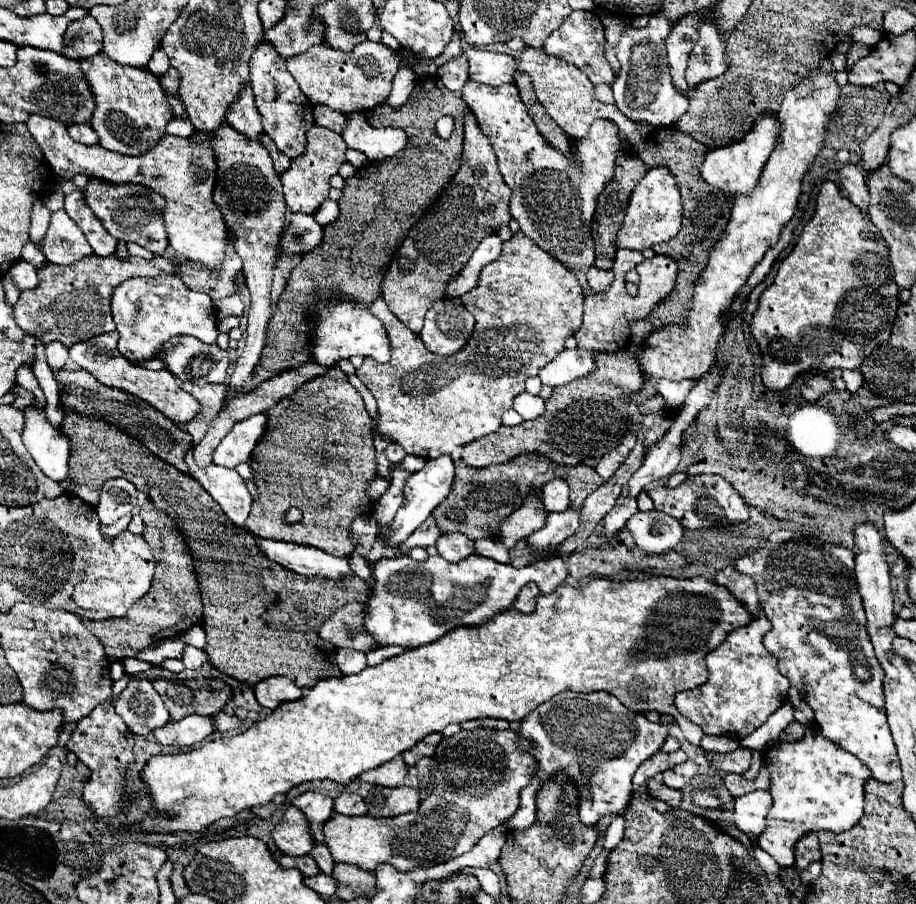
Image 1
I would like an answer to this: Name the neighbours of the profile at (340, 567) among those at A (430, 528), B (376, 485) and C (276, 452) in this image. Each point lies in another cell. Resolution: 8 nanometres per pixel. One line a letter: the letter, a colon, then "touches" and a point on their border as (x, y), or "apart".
A: apart
B: apart
C: touches (303, 544)

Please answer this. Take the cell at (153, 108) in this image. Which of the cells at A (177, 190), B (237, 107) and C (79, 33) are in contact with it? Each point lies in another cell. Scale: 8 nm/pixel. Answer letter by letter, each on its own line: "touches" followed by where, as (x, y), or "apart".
A: touches (127, 154)
B: apart
C: touches (90, 56)

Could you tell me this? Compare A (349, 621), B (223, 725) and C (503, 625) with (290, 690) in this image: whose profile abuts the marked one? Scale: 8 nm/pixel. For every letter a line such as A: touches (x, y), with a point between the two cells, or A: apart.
A: apart
B: apart
C: touches (286, 700)

